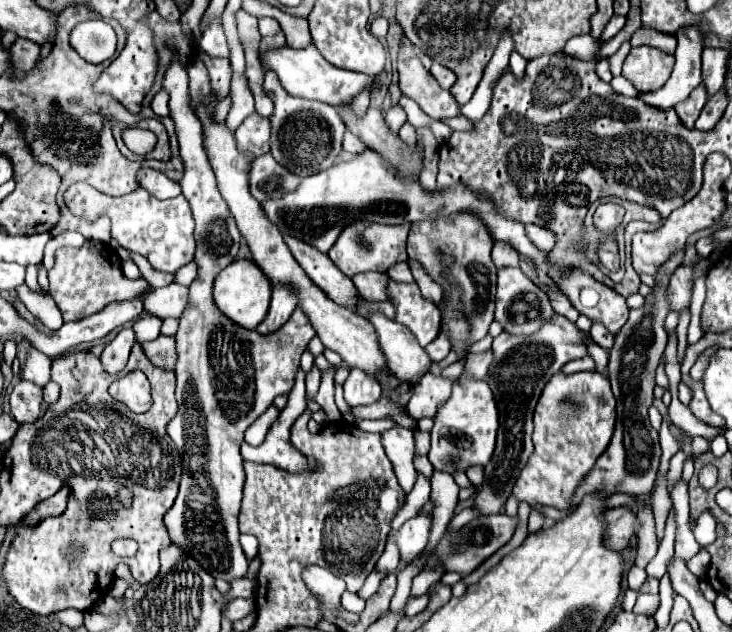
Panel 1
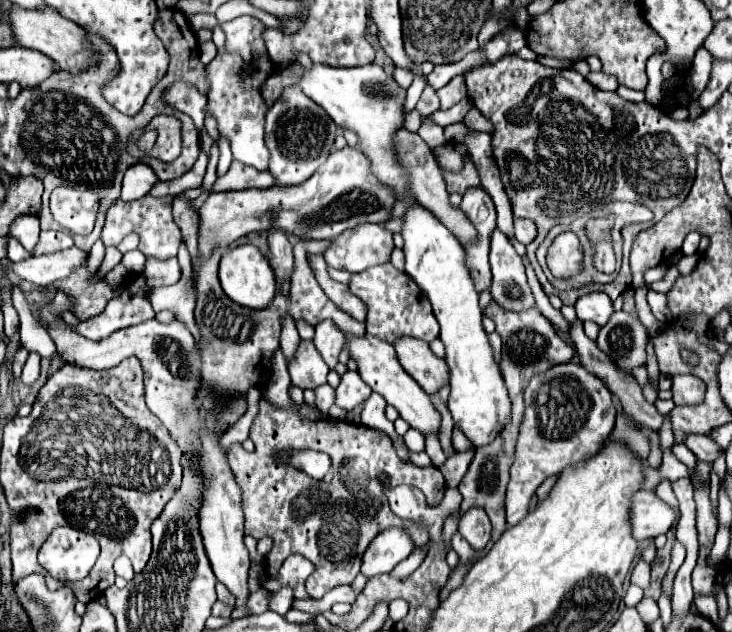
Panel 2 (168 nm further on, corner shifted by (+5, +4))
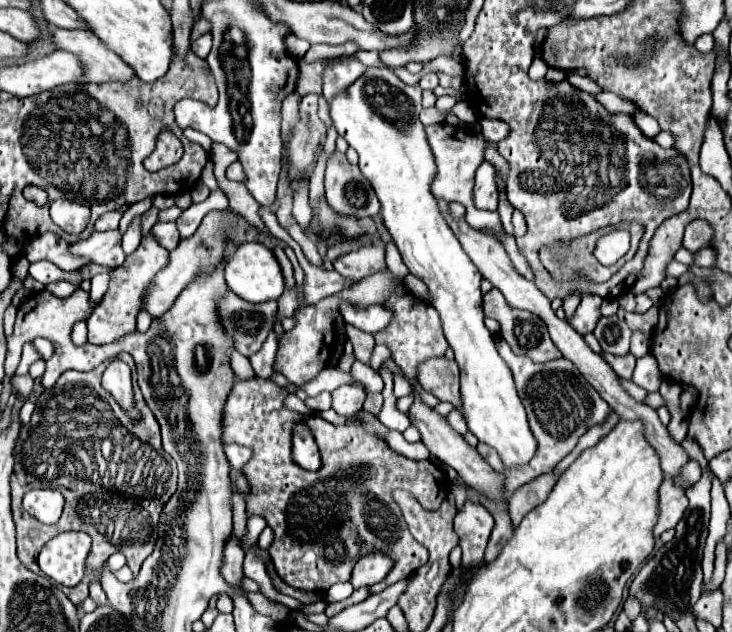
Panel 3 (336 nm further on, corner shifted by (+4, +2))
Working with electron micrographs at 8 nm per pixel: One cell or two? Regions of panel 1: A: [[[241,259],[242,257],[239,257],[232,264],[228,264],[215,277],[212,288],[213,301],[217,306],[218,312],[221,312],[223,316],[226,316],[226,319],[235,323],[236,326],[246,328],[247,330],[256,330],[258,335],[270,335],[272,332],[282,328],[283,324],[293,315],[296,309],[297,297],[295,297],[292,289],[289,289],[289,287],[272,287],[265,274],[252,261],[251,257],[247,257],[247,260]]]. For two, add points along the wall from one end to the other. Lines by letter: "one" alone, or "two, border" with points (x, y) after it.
A: two, border (272, 287), (267, 311), (263, 319), (256, 326), (256, 329)

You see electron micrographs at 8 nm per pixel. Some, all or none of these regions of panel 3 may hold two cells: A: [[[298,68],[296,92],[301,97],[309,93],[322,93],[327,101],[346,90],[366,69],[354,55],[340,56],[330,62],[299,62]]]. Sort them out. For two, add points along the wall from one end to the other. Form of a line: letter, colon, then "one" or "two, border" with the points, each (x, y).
A: two, border (327, 62), (321, 75), (322, 92)

